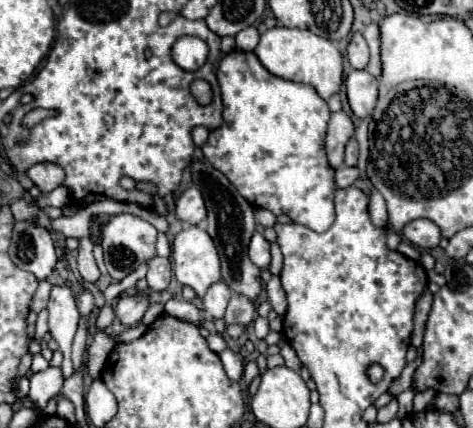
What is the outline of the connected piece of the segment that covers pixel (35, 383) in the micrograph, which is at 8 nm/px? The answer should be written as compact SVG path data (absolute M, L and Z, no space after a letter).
M47 367L45 371L33 373L29 397L37 405L37 409L43 409L49 403L49 399L53 399L61 391L63 381L65 379L61 367Z

